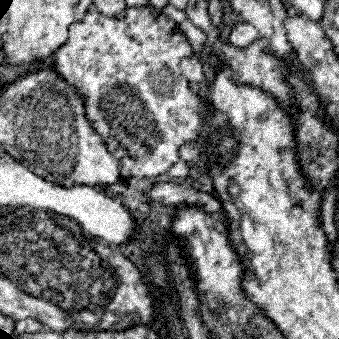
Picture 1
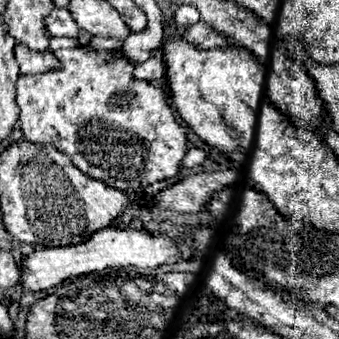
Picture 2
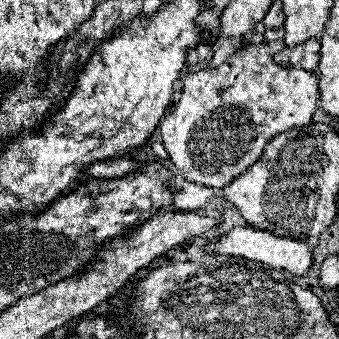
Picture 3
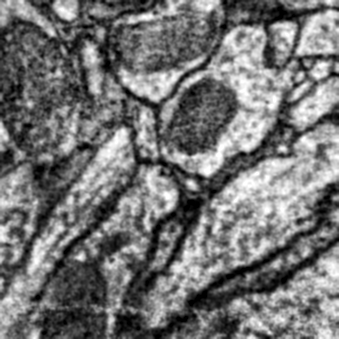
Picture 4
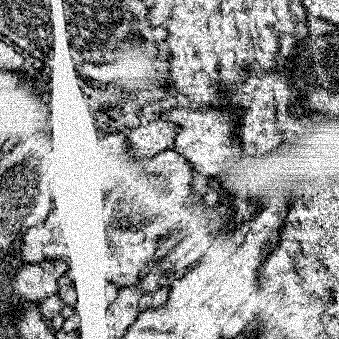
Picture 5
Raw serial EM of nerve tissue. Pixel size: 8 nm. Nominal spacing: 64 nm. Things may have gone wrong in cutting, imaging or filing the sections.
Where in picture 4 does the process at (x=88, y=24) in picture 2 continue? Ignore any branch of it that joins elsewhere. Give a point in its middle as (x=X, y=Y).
(x=324, y=98)

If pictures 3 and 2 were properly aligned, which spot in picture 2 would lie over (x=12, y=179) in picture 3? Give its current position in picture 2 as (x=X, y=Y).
(x=312, y=178)

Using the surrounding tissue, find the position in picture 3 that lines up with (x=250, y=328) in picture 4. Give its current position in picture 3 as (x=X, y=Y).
(x=14, y=78)

